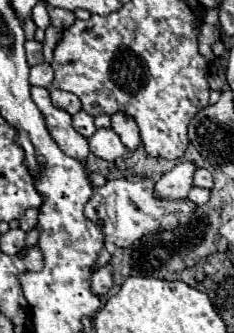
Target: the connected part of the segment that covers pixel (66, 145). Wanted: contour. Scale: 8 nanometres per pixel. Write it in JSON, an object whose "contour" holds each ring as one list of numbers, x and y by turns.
{"contour":[[38,86,31,88,31,96,40,112,44,114,46,126,48,126,52,138,56,140,60,149,76,160,86,160,88,158,88,142,82,134,78,134,74,130,70,114,56,108,50,102,50,94,46,88,38,88]]}

